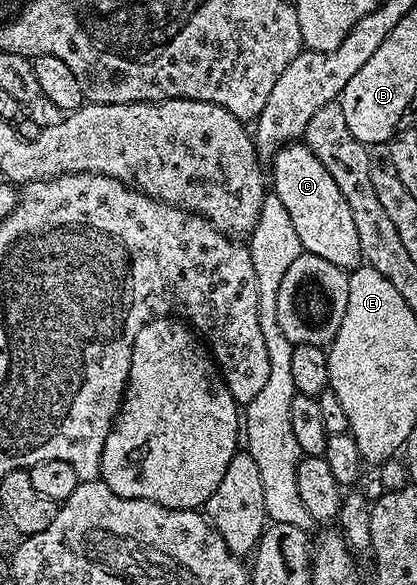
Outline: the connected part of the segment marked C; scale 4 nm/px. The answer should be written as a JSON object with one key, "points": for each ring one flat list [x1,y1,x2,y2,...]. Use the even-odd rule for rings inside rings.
{"points":[[297,141,283,147,271,160,270,167,271,190,278,201,286,205,286,213,290,213,290,222,298,232,301,248,307,254,322,257,322,261,330,261,330,265,338,265,349,273,361,266,358,229,354,226,350,205,346,205,346,197,342,197,342,189,338,189,326,165,314,157,303,141]]}

